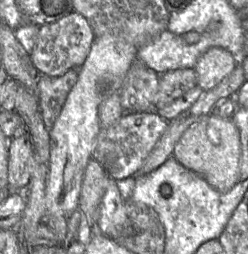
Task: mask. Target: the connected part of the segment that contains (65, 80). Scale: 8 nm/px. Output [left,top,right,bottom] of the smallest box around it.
[37,68,78,131]

